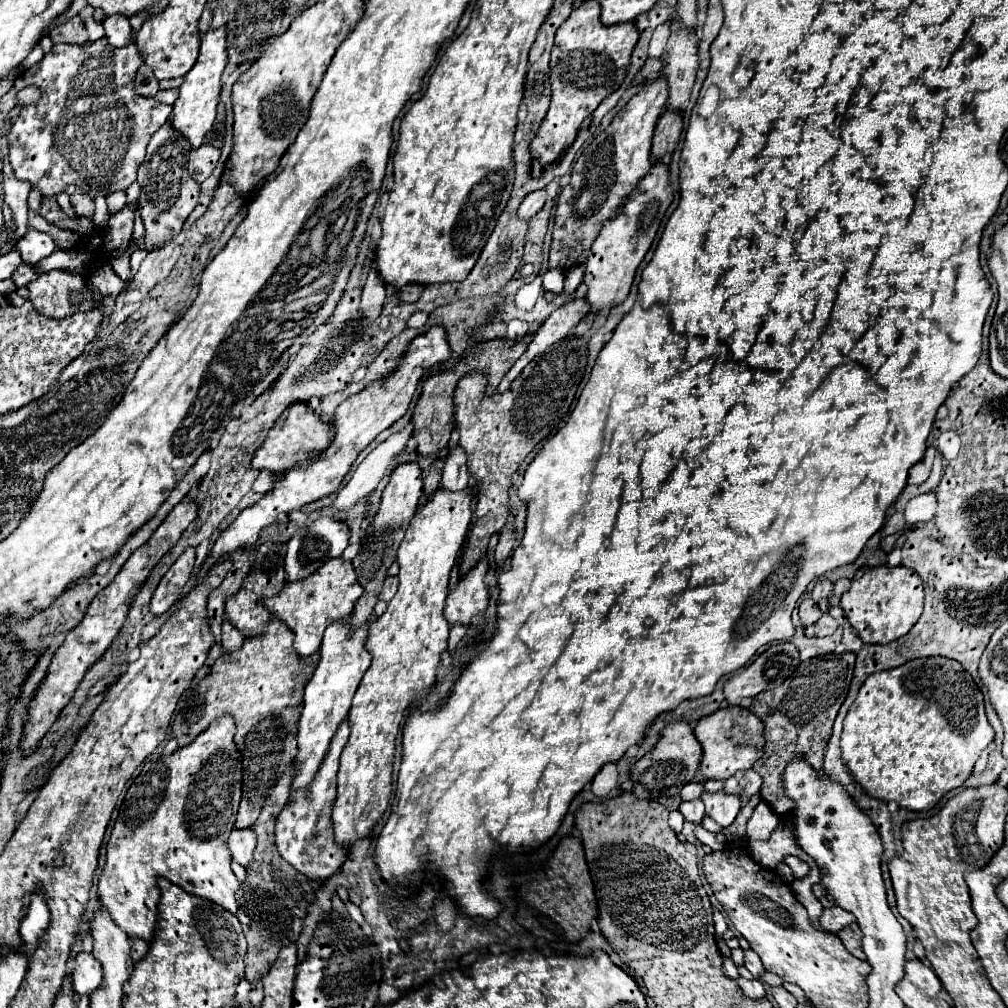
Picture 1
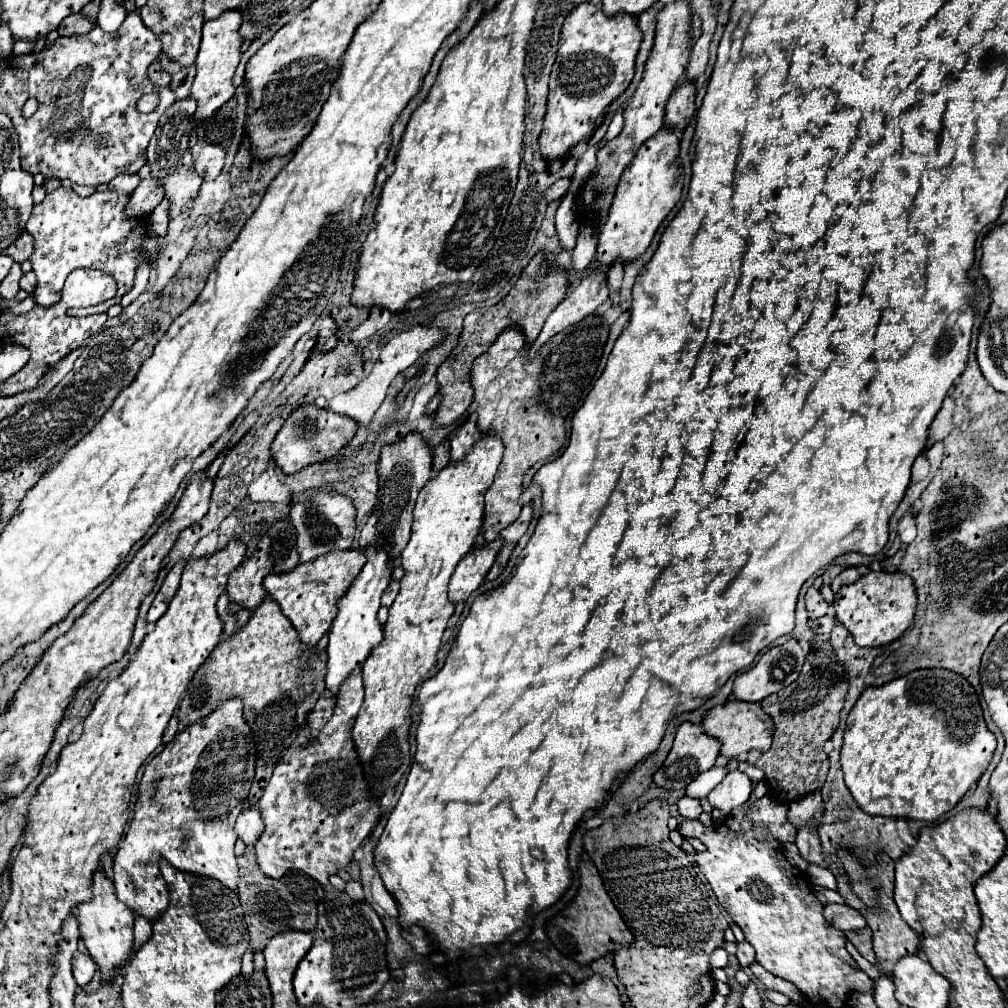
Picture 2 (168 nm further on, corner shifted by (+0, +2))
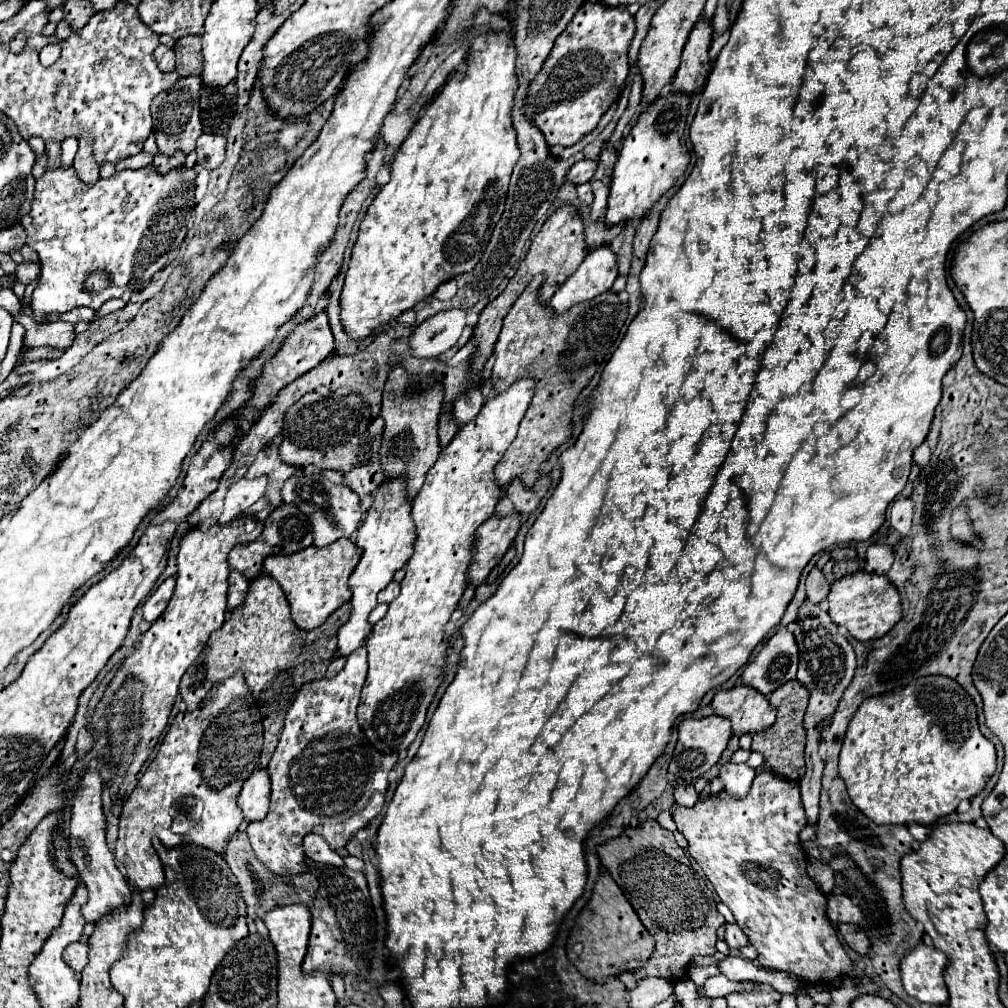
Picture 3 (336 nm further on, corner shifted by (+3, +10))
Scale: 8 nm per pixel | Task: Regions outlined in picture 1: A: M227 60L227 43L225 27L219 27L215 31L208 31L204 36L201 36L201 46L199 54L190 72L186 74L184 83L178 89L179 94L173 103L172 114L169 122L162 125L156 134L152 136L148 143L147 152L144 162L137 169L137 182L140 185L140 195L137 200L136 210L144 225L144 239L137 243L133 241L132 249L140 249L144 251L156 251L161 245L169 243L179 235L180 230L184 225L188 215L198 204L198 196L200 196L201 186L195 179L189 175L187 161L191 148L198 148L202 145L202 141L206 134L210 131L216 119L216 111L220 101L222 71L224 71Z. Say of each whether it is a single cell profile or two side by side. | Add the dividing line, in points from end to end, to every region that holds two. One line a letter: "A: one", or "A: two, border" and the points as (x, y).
A: two, border (169, 122), (169, 125), (191, 147)

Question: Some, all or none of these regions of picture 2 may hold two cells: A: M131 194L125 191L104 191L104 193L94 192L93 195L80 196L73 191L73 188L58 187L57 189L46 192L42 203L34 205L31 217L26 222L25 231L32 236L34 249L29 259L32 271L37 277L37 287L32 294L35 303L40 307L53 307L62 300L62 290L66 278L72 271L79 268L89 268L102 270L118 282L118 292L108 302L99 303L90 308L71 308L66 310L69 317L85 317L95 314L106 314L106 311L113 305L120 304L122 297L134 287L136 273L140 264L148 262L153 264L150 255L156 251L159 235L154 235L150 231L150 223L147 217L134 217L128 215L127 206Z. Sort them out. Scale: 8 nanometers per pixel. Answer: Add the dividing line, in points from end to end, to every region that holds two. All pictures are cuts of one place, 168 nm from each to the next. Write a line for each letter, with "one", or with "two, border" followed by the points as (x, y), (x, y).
A: one

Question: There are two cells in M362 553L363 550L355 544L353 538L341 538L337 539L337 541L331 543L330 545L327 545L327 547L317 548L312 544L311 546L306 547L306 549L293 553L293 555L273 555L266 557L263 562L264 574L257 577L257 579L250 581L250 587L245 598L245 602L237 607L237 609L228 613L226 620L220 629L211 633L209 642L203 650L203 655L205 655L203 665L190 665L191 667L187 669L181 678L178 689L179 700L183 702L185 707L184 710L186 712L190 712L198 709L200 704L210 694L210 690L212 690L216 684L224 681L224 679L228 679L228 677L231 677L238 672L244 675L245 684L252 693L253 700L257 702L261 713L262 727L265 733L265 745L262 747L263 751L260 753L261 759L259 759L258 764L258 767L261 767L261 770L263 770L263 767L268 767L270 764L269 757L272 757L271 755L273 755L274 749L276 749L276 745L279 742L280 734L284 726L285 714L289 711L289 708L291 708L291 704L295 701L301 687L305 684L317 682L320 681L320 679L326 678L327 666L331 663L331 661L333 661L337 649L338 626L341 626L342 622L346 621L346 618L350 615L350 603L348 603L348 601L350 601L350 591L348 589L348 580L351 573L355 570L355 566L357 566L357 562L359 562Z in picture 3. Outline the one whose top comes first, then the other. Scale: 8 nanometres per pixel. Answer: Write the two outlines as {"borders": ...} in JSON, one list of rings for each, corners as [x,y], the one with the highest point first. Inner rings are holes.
{"borders":[[[[353,538],[337,539],[337,541],[322,548],[314,547],[312,544],[306,547],[306,549],[293,553],[293,555],[273,555],[266,557],[263,562],[264,574],[271,576],[274,581],[279,583],[289,603],[291,617],[297,627],[300,627],[302,631],[311,631],[320,627],[333,611],[350,601],[348,580],[351,573],[355,570],[355,566],[357,566],[362,553],[363,550],[355,544]]],[[[262,574],[250,581],[245,602],[228,613],[220,629],[213,631],[203,650],[203,665],[190,665],[181,678],[178,694],[186,712],[195,711],[210,690],[235,673],[244,675],[245,684],[257,702],[265,733],[265,745],[258,767],[268,767],[279,742],[285,714],[303,685],[326,678],[327,666],[337,649],[337,630],[350,615],[350,603],[333,611],[320,627],[302,631],[291,617],[290,606],[277,581]]]]}

